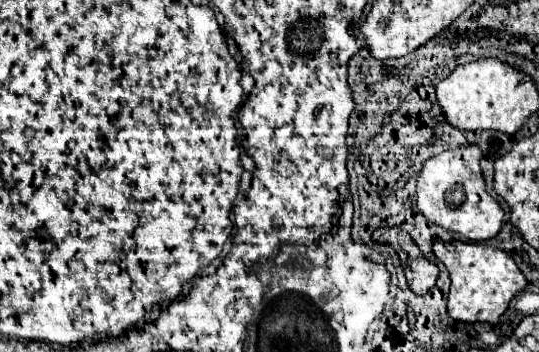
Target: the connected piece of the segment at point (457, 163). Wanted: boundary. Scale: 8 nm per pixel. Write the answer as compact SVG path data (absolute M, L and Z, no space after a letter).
M475 145L445 151L443 155L429 159L417 179L417 207L425 219L471 241L493 239L503 225L503 209L485 191L479 161L481 149Z

